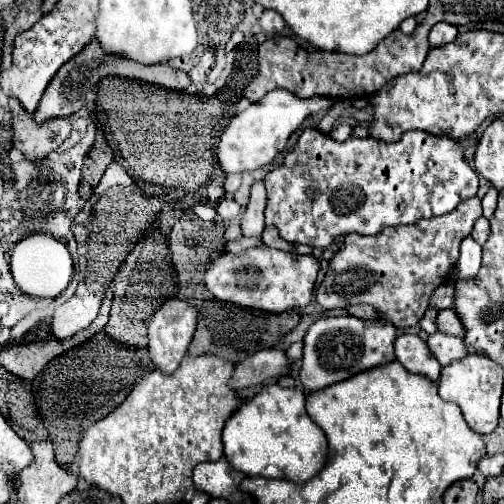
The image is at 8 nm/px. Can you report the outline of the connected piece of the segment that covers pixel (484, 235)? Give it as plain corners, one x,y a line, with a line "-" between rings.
480,217
480,219
476,221
476,225
474,225
472,237
474,237
480,245
484,245
486,239
488,239
488,235
490,235
490,223
488,223
486,217

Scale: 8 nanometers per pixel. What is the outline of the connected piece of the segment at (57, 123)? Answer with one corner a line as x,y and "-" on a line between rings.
10,99
8,107
12,111
12,127
14,127
14,147
24,153
30,161
44,159
50,151
54,151
62,141
70,135
72,125
68,119
50,119
38,125
32,115
24,111
20,101

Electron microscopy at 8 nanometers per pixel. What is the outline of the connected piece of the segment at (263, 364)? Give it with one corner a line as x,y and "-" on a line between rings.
262,349
236,365
234,375
230,379
230,389
240,391
246,387
254,387
266,381
268,377
282,377
288,371
290,371
290,361
286,359
284,351

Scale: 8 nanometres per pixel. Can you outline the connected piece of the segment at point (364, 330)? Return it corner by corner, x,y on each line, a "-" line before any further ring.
352,315
344,317
326,317
310,325
304,335
304,353
300,367
300,381
308,393
330,387
344,379
350,379
362,371
392,363
394,357
394,339
396,327
388,321
374,319
364,321

